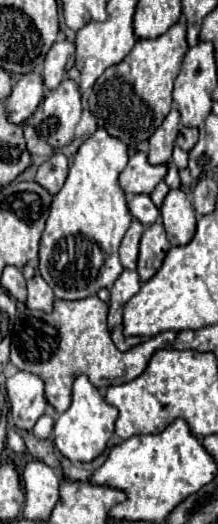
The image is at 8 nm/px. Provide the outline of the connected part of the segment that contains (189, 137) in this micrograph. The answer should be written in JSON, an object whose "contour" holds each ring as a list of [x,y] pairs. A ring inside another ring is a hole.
{"contour":[[[182,128],[180,134],[178,134],[178,140],[176,144],[182,148],[182,150],[190,150],[194,148],[194,144],[198,142],[198,128]]]}

